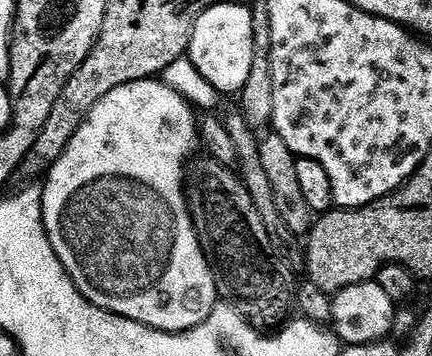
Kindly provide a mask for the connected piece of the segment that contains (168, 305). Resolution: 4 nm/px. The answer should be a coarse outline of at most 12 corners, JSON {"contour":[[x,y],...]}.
{"contour":[[161,78],[108,93],[44,179],[74,284],[190,331],[219,302]]}

